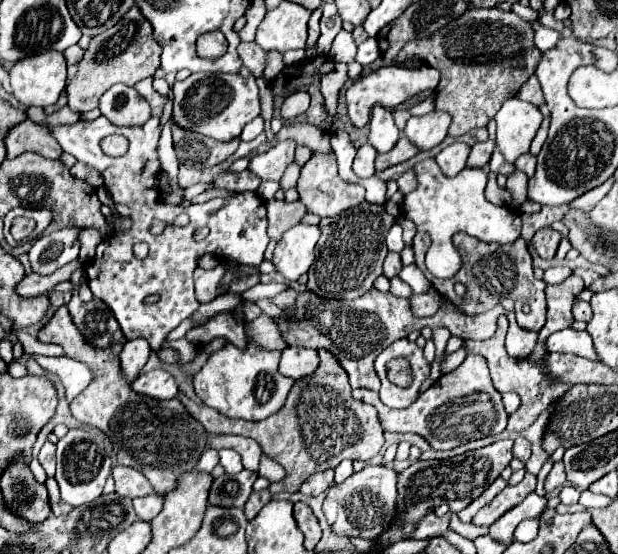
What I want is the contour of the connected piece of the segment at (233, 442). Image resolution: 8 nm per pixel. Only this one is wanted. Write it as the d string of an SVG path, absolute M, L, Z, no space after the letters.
M207 433L207 441L213 449L223 449L223 447L231 447L235 449L241 457L243 457L243 467L249 471L259 469L259 459L261 459L261 447L253 441L253 439L245 439L245 437L235 437L235 435L225 435L225 437L217 437Z

